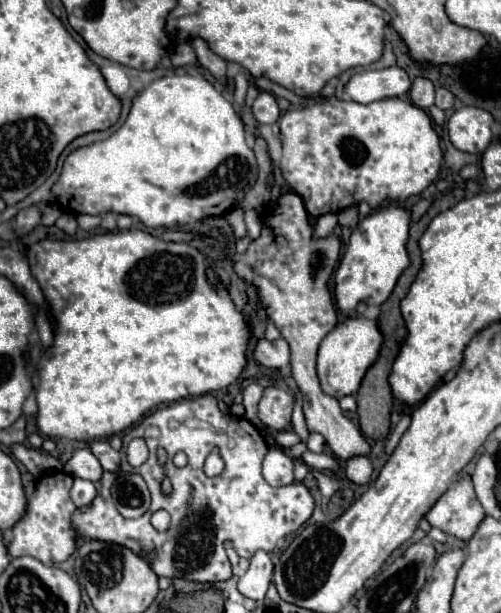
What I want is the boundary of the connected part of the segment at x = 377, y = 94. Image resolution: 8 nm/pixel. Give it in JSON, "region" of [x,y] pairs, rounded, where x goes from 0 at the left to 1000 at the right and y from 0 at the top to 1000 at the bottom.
{"region":[[[758,98],[745,104],[756,103],[760,106],[750,111],[741,111],[741,108],[723,111],[687,139],[687,148],[699,155],[703,165],[735,171],[743,165],[758,165],[770,158],[806,158],[814,152],[818,129],[810,116],[790,104],[762,111]]]}

